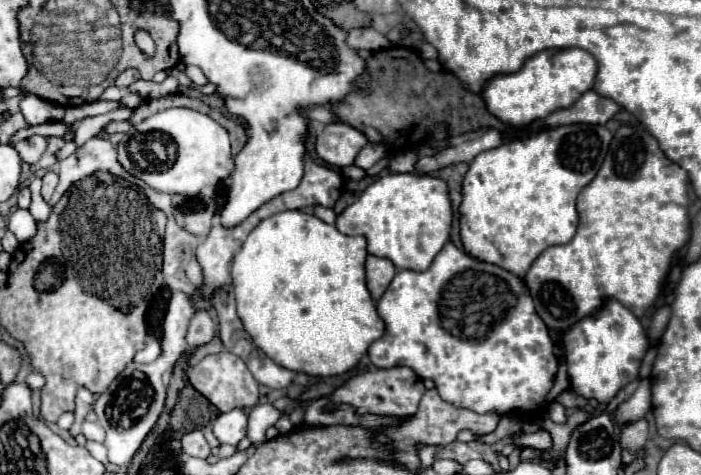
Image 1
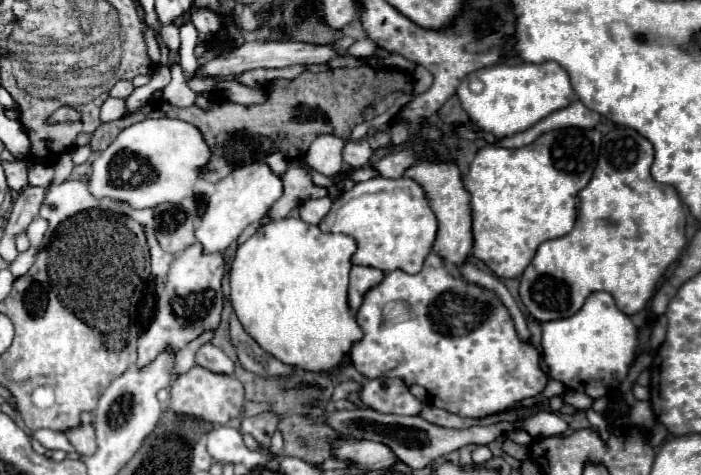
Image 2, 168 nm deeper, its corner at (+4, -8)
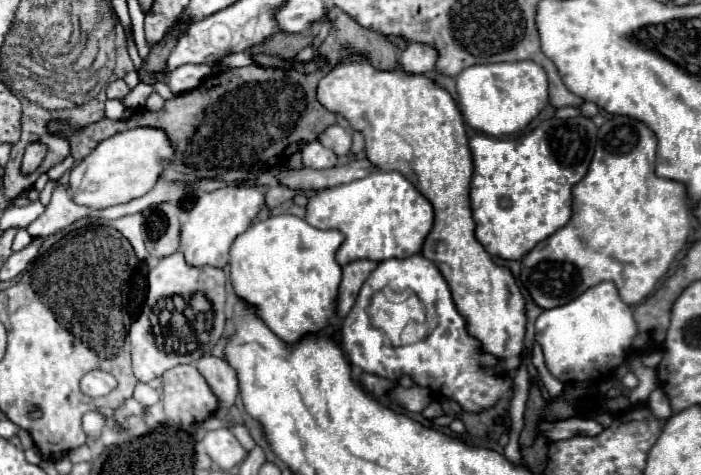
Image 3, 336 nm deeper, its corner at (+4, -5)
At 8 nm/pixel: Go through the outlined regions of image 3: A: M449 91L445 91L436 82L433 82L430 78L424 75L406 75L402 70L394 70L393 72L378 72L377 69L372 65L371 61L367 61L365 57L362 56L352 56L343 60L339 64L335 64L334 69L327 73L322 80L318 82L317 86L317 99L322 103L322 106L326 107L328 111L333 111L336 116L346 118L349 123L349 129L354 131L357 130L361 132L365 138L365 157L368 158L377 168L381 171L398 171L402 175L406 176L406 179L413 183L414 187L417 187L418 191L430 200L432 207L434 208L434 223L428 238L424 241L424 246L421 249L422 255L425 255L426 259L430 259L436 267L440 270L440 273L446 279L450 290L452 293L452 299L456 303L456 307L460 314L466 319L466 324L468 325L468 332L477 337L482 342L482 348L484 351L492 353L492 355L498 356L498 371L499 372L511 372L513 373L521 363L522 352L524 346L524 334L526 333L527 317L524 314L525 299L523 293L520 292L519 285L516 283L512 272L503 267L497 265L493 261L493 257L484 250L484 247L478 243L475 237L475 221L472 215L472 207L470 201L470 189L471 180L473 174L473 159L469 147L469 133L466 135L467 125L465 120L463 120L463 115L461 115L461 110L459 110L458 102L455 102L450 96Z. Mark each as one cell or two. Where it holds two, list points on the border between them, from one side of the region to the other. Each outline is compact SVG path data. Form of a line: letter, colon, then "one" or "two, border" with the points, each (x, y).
A: one

